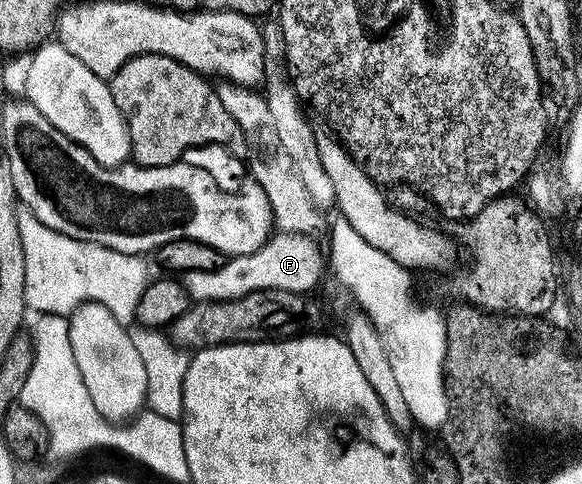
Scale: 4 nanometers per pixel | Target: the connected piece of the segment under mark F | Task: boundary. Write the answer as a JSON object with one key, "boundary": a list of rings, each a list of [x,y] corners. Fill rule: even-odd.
{"boundary":[[[278,232],[275,233],[269,241],[265,242],[262,247],[259,248],[256,252],[252,252],[251,254],[239,254],[237,256],[231,257],[229,260],[223,261],[226,262],[223,264],[215,265],[213,270],[191,270],[189,273],[185,275],[184,278],[184,285],[186,290],[191,296],[191,299],[195,303],[203,304],[207,302],[220,302],[220,301],[232,301],[238,297],[244,297],[248,296],[249,293],[256,292],[257,290],[264,290],[264,289],[287,289],[288,292],[294,292],[294,293],[300,293],[305,294],[307,292],[313,291],[312,288],[314,285],[317,284],[318,281],[322,278],[322,264],[324,268],[324,262],[322,259],[322,262],[320,259],[318,259],[318,254],[316,251],[313,250],[312,247],[310,247],[309,237],[305,233],[283,233]]]}

